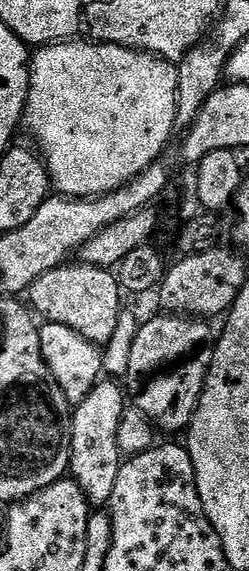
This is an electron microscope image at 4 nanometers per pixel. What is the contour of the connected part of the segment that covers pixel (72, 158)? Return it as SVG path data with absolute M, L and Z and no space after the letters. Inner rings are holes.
M74 38L68 42L46 44L38 47L32 53L29 61L29 93L25 103L25 114L23 117L24 127L29 127L31 135L37 139L36 147L45 162L45 168L49 171L49 179L52 187L60 195L88 198L101 196L105 192L114 192L121 188L127 181L135 179L141 171L149 164L158 159L157 156L165 148L169 135L175 132L177 123L177 64L154 56L151 52L138 52L136 48L124 48L118 44L103 44L90 42L85 38Z

